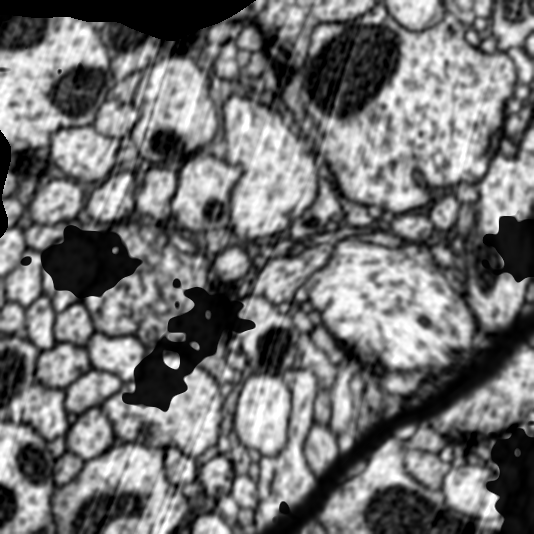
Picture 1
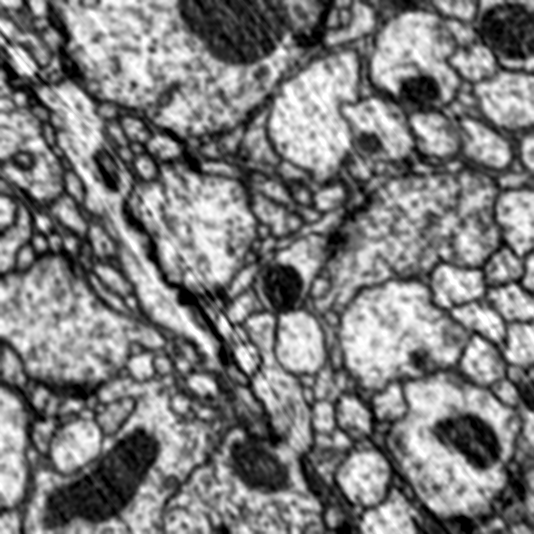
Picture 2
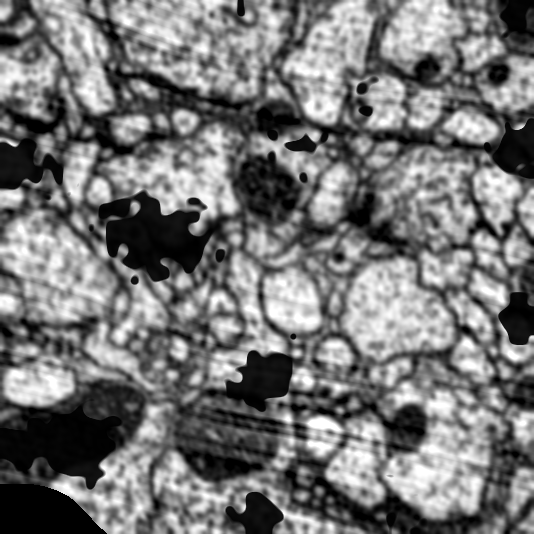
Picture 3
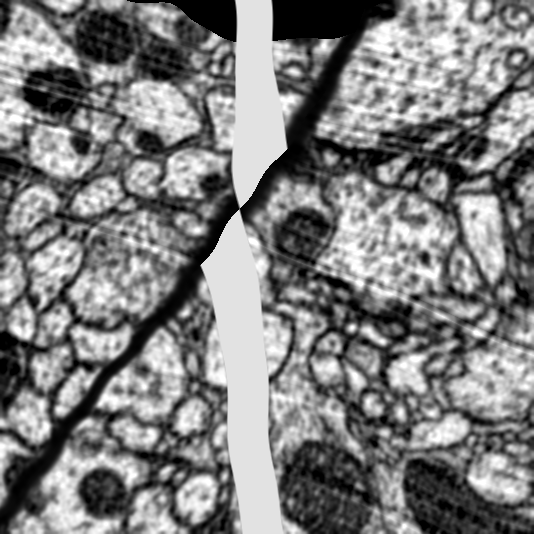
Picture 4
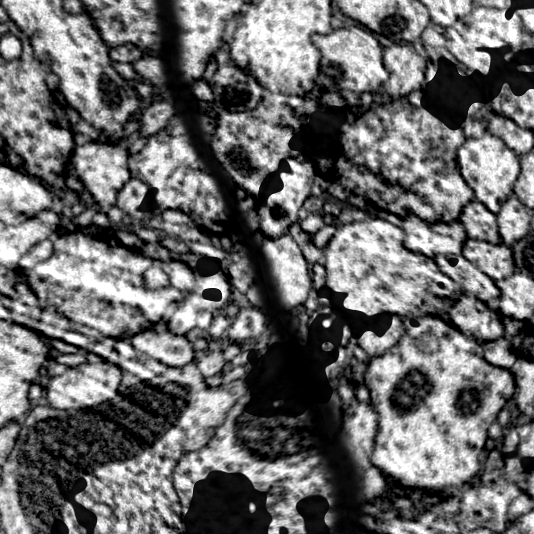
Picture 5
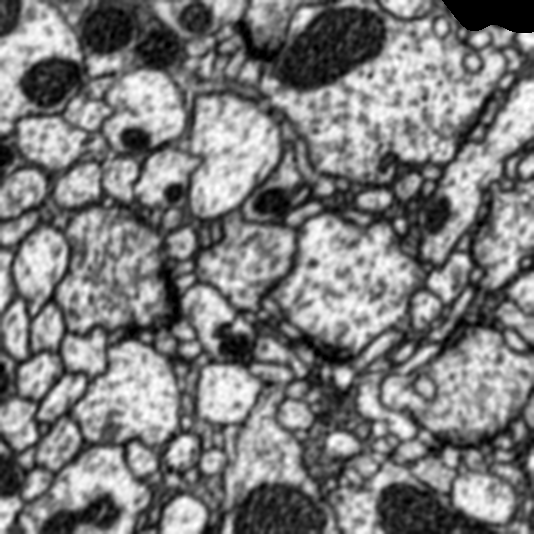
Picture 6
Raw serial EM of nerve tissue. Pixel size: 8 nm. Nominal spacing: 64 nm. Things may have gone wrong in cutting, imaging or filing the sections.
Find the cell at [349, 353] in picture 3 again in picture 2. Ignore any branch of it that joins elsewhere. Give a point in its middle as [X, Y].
[353, 417]

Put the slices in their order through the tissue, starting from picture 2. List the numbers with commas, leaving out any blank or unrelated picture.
2, 1, 6, 5, 4, 3

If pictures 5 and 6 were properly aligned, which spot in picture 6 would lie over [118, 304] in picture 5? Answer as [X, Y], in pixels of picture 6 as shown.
[457, 407]

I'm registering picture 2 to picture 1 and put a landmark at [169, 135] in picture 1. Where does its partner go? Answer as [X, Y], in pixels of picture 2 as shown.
[417, 81]

